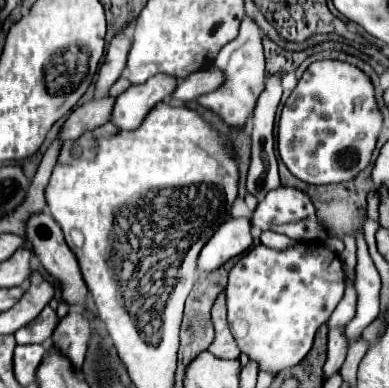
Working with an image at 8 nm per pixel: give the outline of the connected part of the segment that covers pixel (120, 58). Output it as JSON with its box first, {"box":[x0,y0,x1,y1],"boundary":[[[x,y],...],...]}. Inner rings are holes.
{"box":[96,30,130,98],"boundary":[[[124,30],[108,46],[104,64],[100,66],[98,80],[96,80],[96,98],[104,98],[110,90],[110,86],[122,76],[124,66],[126,66],[128,48],[130,48],[130,30]]]}

